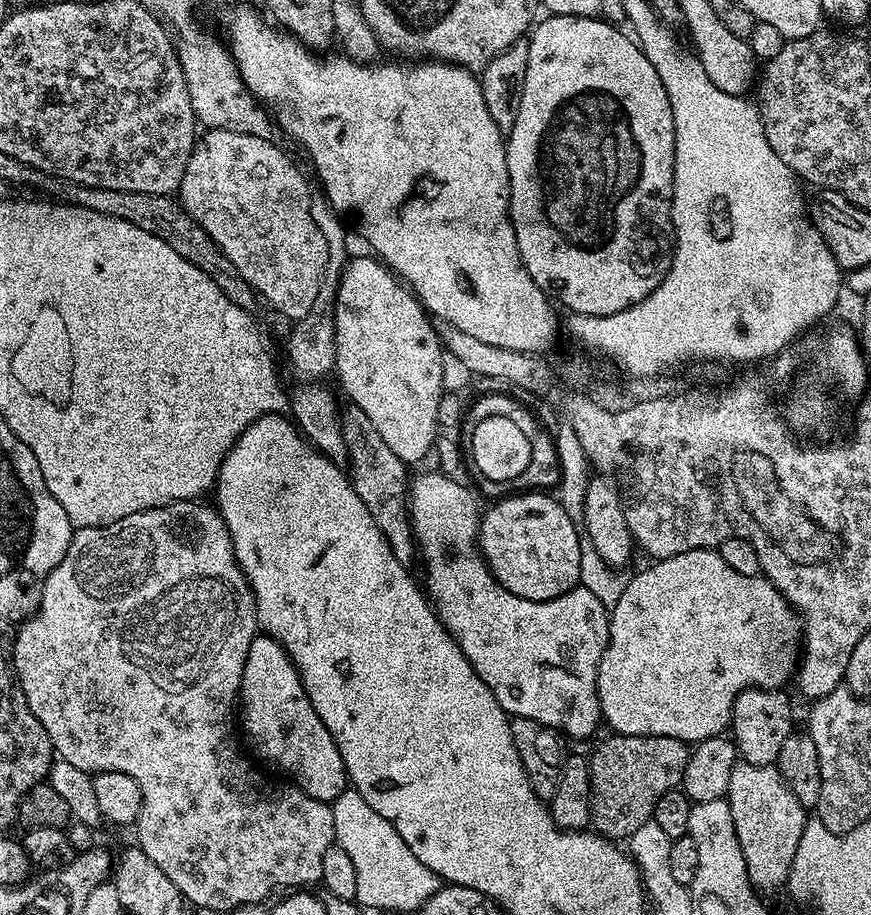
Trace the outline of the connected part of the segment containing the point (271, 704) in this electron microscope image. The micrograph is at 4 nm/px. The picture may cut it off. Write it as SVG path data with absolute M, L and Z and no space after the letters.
M257 634L250 642L240 683L238 724L252 743L251 755L277 768L281 777L310 794L310 798L331 805L349 787L342 754L338 754L326 722L318 718L318 710L314 710L288 651L273 636Z

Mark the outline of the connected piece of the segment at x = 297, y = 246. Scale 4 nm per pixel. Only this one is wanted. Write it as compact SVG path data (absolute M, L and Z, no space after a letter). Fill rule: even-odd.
M209 128L197 139L196 146L192 150L192 157L186 166L186 174L182 178L178 189L178 200L185 211L201 224L210 238L221 248L222 254L234 262L234 270L250 282L250 286L256 289L257 297L269 300L278 311L284 316L289 316L289 321L295 322L304 317L306 310L314 306L314 298L318 298L318 288L324 277L326 264L328 262L328 250L326 238L322 236L322 230L318 228L311 214L311 205L314 199L313 193L308 193L308 180L296 169L296 164L267 136L255 137L254 134L238 134L231 130Z

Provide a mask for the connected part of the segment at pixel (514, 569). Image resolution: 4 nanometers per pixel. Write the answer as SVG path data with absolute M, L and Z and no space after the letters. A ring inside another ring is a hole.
M528 490L525 496L505 495L503 498L497 499L496 504L489 512L485 511L480 518L480 538L478 541L478 551L483 556L488 569L492 572L492 577L495 578L500 585L506 590L510 590L510 594L518 594L518 598L526 598L527 600L553 600L562 594L566 594L571 588L577 587L580 582L580 542L582 533L579 532L577 521L570 518L570 514L565 508L560 505L559 499L555 495L545 494L540 490Z

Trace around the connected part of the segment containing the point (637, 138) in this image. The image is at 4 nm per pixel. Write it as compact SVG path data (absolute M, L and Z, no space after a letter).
M549 15L549 16L548 16L548 17L547 17L547 18L544 18L544 19L548 19L548 20L544 20L544 21L542 21L542 20L543 20L543 19L541 19L541 20L540 20L540 21L539 21L539 23L537 23L537 24L536 24L536 25L535 25L535 27L533 27L533 28L532 28L532 29L531 29L531 32L530 32L530 35L529 35L529 36L528 36L528 37L527 37L527 42L528 42L528 65L527 65L527 66L526 66L526 82L525 82L525 83L524 83L524 89L523 89L523 90L522 90L522 94L521 94L521 95L520 95L520 105L519 105L519 106L518 106L518 114L517 114L517 115L516 115L516 117L515 117L515 118L514 118L514 126L513 126L513 127L512 127L512 131L511 131L511 132L509 132L509 133L507 133L507 136L506 136L506 147L507 147L507 149L508 149L508 214L509 214L509 216L511 216L511 218L512 218L512 225L513 225L513 226L514 226L514 234L515 234L515 235L516 235L516 237L517 237L517 238L518 238L518 254L519 254L519 255L520 255L520 257L521 257L521 258L522 258L522 262L523 262L523 263L524 263L524 265L525 265L525 266L526 266L526 270L527 270L527 271L528 271L528 273L529 273L529 274L530 274L530 278L534 278L534 282L535 282L535 283L536 283L536 284L537 284L537 286L538 286L538 287L540 287L540 289L541 289L541 290L543 290L543 292L547 292L547 293L548 293L548 295L549 295L549 297L552 297L552 298L555 298L555 299L556 299L556 300L557 300L557 301L559 301L559 300L558 300L558 299L560 299L560 300L561 300L561 302L562 302L562 303L564 303L564 304L565 304L565 306L566 306L566 307L568 307L568 308L569 308L569 310L570 310L570 311L569 311L569 313L572 313L572 314L575 314L575 315L578 315L578 316L605 316L605 315L606 315L606 314L618 314L618 310L626 310L626 309L627 309L627 308L633 308L633 306L634 306L634 305L636 305L636 304L637 304L637 303L638 303L638 302L642 302L642 298L646 298L646 297L647 297L647 296L648 296L648 295L649 295L649 294L651 294L651 293L652 293L652 291L654 291L654 290L655 290L655 288L656 288L656 287L657 287L657 286L659 286L659 285L660 285L660 283L661 283L661 282L662 282L662 278L666 278L666 274L667 274L667 273L668 273L668 267L670 267L670 265L671 265L671 264L672 264L672 250L673 250L673 247L674 247L674 233L673 233L673 231L672 231L672 191L673 191L673 190L674 190L674 154L675 154L675 153L676 153L676 131L675 131L675 130L674 130L674 114L673 114L673 113L672 113L672 111L671 111L671 110L670 110L670 98L669 98L669 97L668 97L668 95L667 95L667 94L666 94L666 86L662 86L662 78L658 78L658 70L654 70L654 66L650 66L650 58L646 58L646 54L642 54L642 50L641 50L641 49L640 49L640 45L639 45L639 44L637 44L637 43L636 43L636 41L635 41L635 39L633 39L633 37L632 37L632 36L631 36L631 35L629 35L629 33L628 33L628 32L627 32L627 31L624 31L624 30L621 30L621 29L620 29L620 28L619 28L619 27L617 27L617 25L614 25L614 24L611 24L611 23L609 23L609 22L608 22L608 21L607 21L607 20L605 20L605 19L603 19L603 18L597 18L597 17L595 17L595 16L554 16L554 15Z

